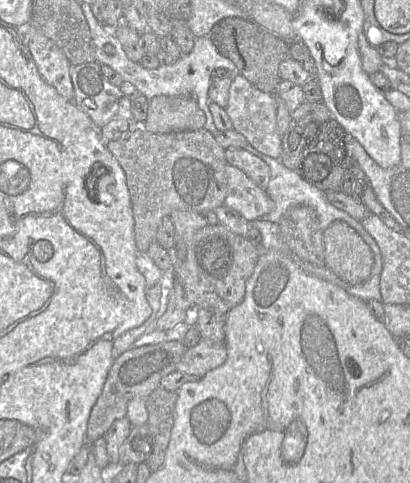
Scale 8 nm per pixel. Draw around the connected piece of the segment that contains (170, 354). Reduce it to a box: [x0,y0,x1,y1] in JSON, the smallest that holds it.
[85,341,188,445]

